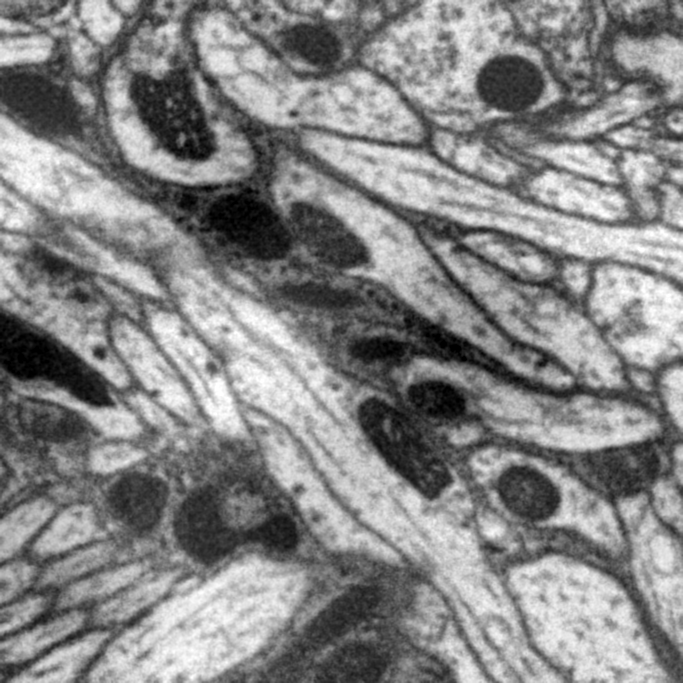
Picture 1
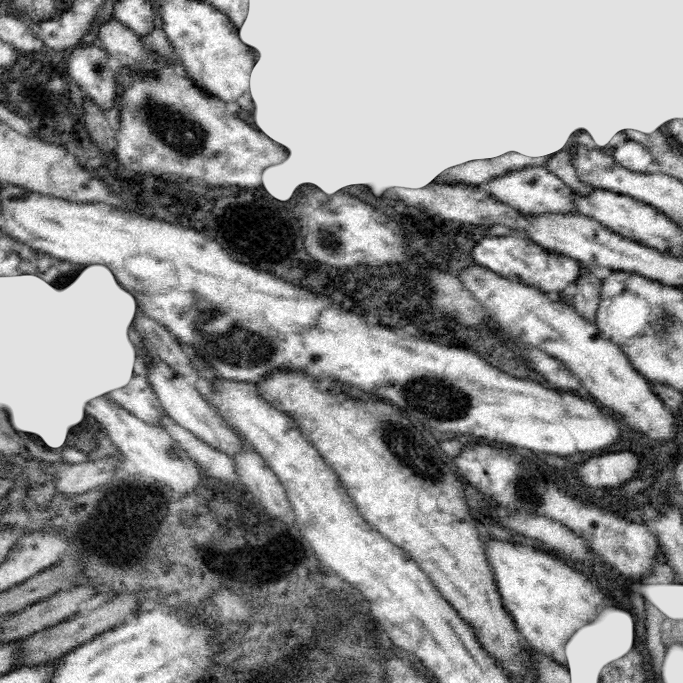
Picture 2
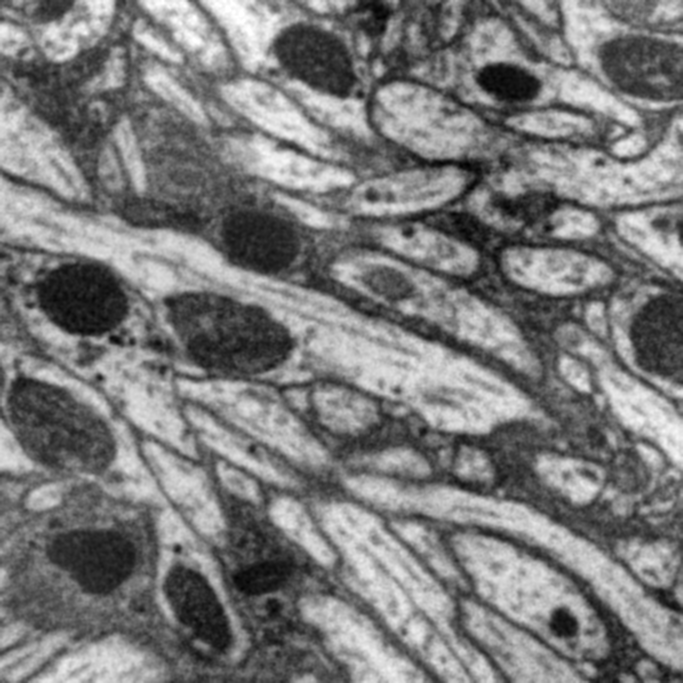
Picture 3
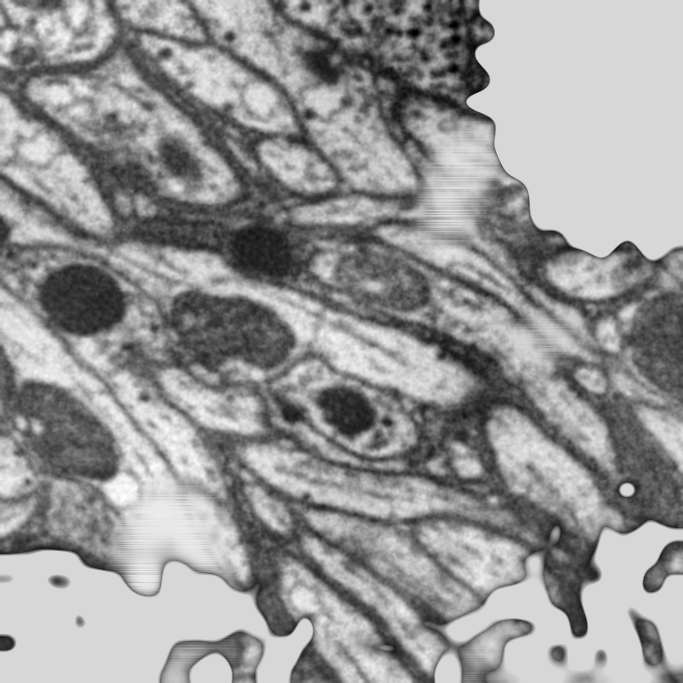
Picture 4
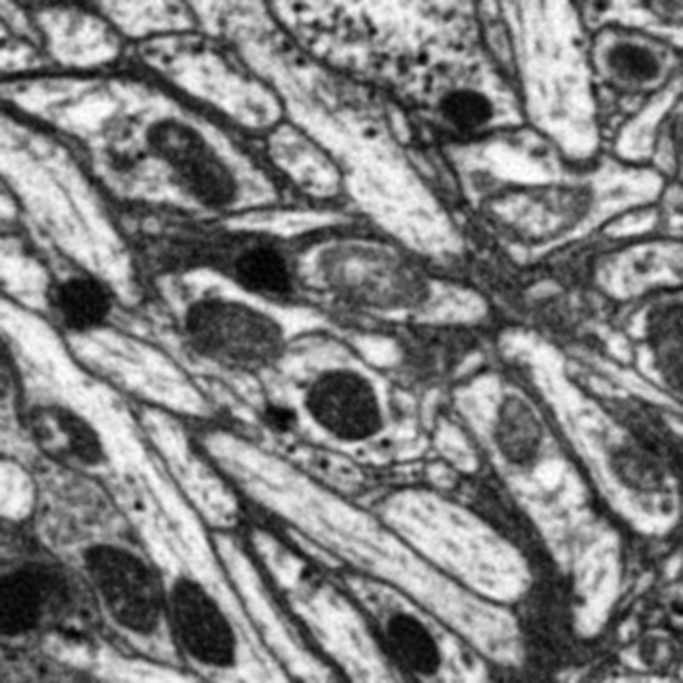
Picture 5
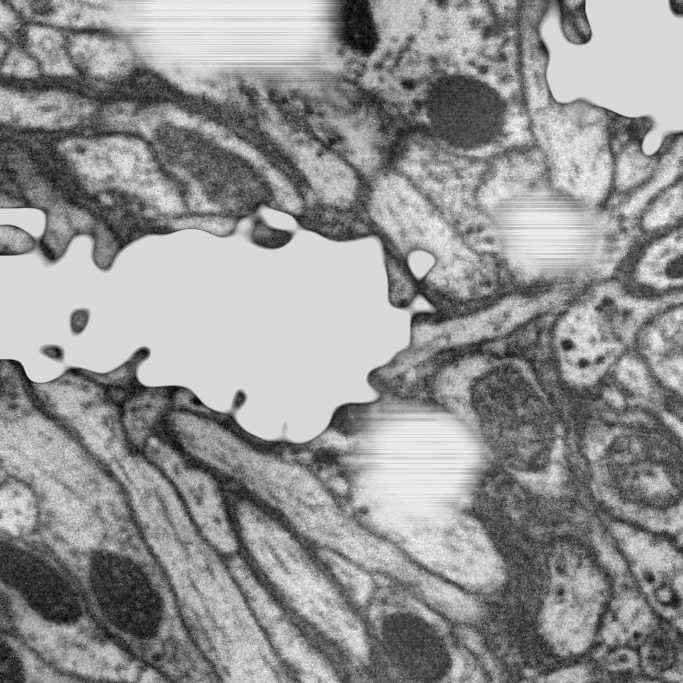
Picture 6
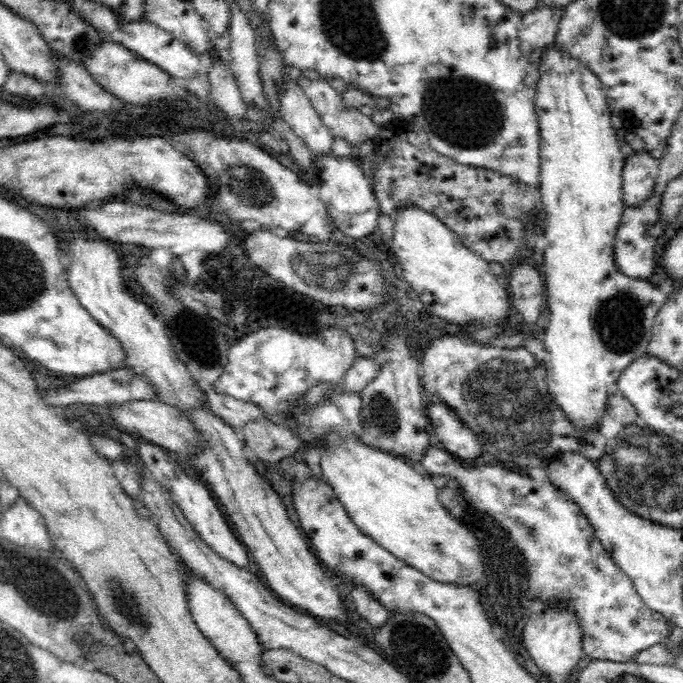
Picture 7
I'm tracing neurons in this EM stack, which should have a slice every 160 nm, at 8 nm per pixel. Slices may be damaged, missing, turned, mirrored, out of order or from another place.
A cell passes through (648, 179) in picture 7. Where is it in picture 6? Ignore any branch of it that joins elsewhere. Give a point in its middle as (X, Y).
(635, 162)

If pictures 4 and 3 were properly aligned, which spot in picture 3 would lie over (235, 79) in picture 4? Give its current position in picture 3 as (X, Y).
(235, 79)

